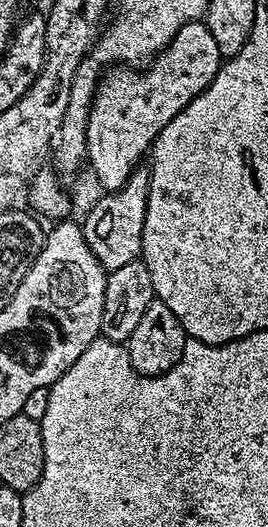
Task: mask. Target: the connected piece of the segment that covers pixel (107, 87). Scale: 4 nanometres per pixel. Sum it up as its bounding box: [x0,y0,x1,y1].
[86,21,220,192]

